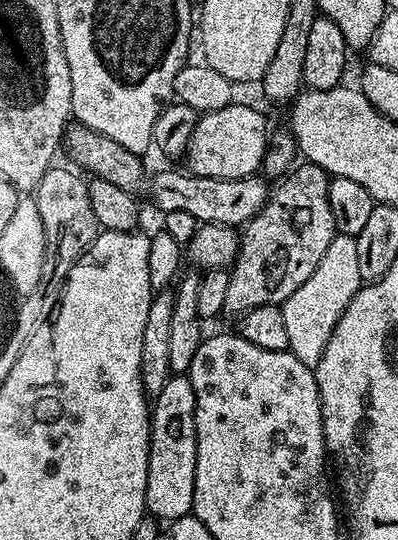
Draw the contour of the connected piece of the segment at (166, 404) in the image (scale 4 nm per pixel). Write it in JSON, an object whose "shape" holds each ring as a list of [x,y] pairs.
{"shape":[[[174,373],[171,374],[169,381],[164,385],[164,389],[160,389],[160,393],[153,396],[152,410],[150,413],[150,452],[148,453],[148,485],[146,486],[146,509],[153,518],[159,521],[173,521],[191,514],[194,510],[192,505],[192,493],[196,489],[196,421],[194,414],[196,413],[196,393],[192,389],[192,381],[189,374]]]}

